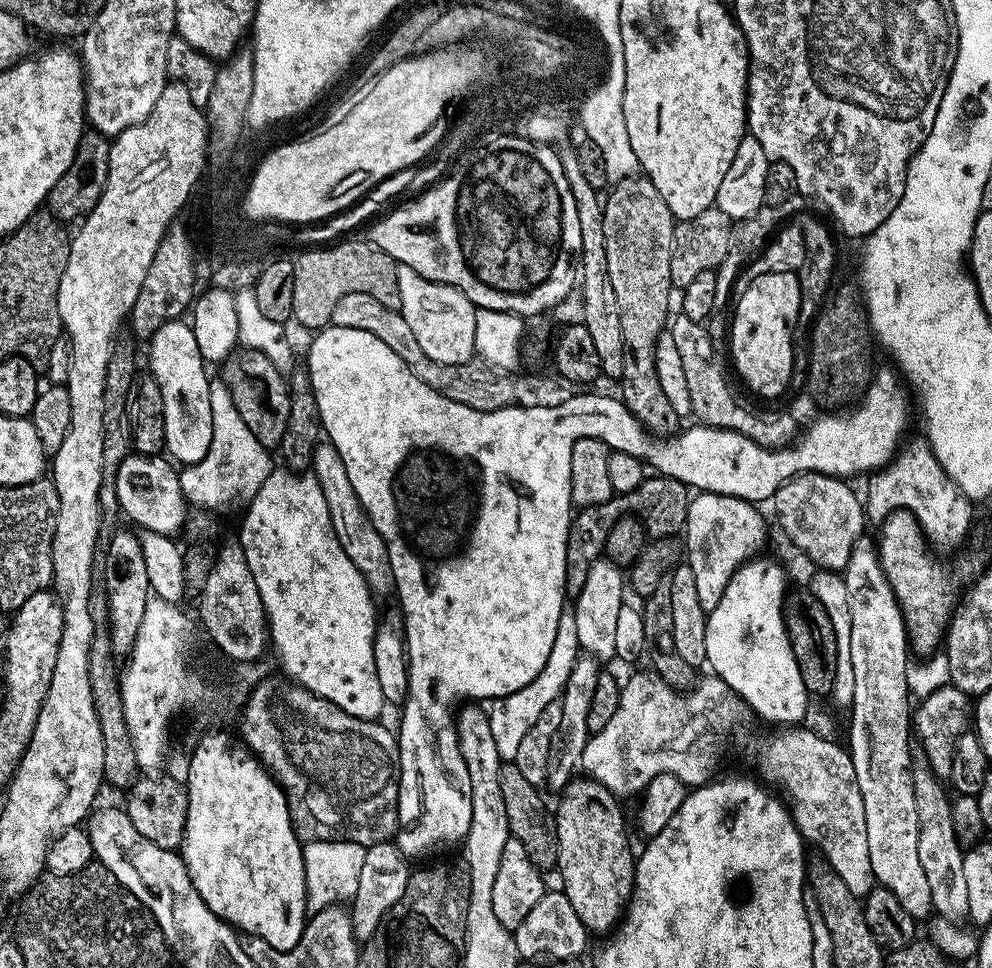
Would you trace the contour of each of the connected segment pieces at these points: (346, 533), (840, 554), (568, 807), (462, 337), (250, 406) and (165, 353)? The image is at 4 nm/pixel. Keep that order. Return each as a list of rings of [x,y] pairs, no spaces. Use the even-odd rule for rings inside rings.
[[[321,442],[316,445],[312,455],[311,471],[315,472],[322,486],[322,494],[326,494],[326,506],[330,506],[332,525],[342,550],[346,550],[346,558],[350,558],[350,562],[358,566],[368,589],[374,594],[391,593],[394,585],[388,551],[358,502],[358,494],[354,494],[354,486],[350,486],[350,478],[346,478],[346,466],[342,466],[342,458],[333,444]]]
[[[806,472],[803,476],[795,476],[793,480],[787,480],[776,491],[774,505],[780,515],[780,524],[784,527],[786,535],[792,539],[796,548],[801,548],[810,559],[824,570],[842,570],[846,562],[850,562],[850,550],[854,550],[854,542],[865,535],[866,508],[861,497],[851,488],[851,483],[845,482],[839,476],[824,476],[821,472]]]
[[[573,778],[560,793],[561,804],[554,813],[558,830],[558,873],[562,890],[570,898],[570,906],[578,918],[582,918],[589,933],[608,934],[620,923],[628,900],[632,897],[632,886],[636,882],[636,860],[632,848],[628,845],[628,832],[624,829],[624,812],[619,808],[617,797],[597,780]]]
[[[397,264],[399,312],[406,318],[408,335],[422,350],[424,360],[438,364],[468,364],[477,355],[475,348],[476,305],[454,286],[422,278],[410,266]]]
[[[236,350],[223,361],[222,379],[230,390],[230,398],[237,407],[238,414],[250,428],[250,433],[258,438],[258,442],[266,449],[279,449],[282,438],[286,434],[286,422],[290,418],[290,384],[283,376],[281,369],[266,354],[257,351]]]
[[[183,319],[166,322],[166,326],[158,329],[147,341],[146,348],[147,367],[162,390],[167,455],[180,466],[202,462],[211,444],[210,376],[204,373],[206,361],[198,350],[191,323]]]

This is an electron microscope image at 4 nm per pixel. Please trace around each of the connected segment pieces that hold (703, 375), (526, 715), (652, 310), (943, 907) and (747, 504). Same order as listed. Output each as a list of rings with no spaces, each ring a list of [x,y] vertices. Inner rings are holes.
[[[680,314],[671,321],[670,331],[674,338],[674,346],[678,346],[678,355],[682,357],[682,370],[686,374],[686,390],[690,390],[690,412],[696,415],[695,419],[701,424],[708,425],[709,428],[725,428],[734,430],[754,442],[758,442],[764,448],[783,448],[795,441],[798,436],[796,420],[788,412],[780,412],[777,416],[759,416],[756,412],[751,412],[748,408],[743,408],[736,401],[734,393],[728,389],[728,380],[724,377],[724,372],[720,369],[720,364],[716,361],[716,348],[712,345],[712,340],[708,337],[707,327],[704,324],[696,324],[690,318]]]
[[[566,606],[558,618],[558,634],[554,634],[554,646],[550,649],[550,658],[546,658],[546,666],[522,690],[518,690],[509,696],[501,696],[491,701],[490,707],[486,712],[486,731],[490,737],[491,747],[498,750],[501,761],[515,761],[518,754],[518,746],[522,742],[526,730],[542,718],[542,710],[550,706],[563,693],[566,686],[566,678],[570,678],[570,670],[574,666],[578,655],[580,643],[576,633],[576,609],[572,606]]]
[[[643,174],[627,176],[625,180],[615,181],[608,194],[609,196],[603,201],[602,234],[606,234],[606,270],[610,274],[610,286],[614,286],[614,298],[618,298],[618,306],[622,314],[622,342],[624,343],[624,361],[618,381],[620,387],[618,395],[644,431],[665,438],[675,436],[682,428],[682,423],[680,424],[682,413],[674,410],[674,406],[670,406],[665,392],[662,391],[662,382],[658,378],[656,369],[656,343],[670,320],[668,299],[674,295],[672,279],[670,279],[670,250],[678,221],[673,216],[670,206],[662,202],[662,194],[654,190],[654,182],[650,182]]]
[[[920,750],[913,751],[912,754],[912,781],[920,823],[918,858],[926,874],[926,882],[930,885],[930,898],[935,915],[947,920],[963,921],[970,910],[970,889],[966,887],[966,873],[962,871],[965,849],[960,848],[962,840],[956,835],[952,817],[953,801],[948,800],[939,778],[928,769]]]
[[[701,492],[689,499],[686,538],[686,562],[694,575],[698,602],[705,613],[712,612],[725,593],[729,579],[750,560],[766,540],[766,522],[760,516],[757,505],[749,500],[742,500],[713,492]]]

